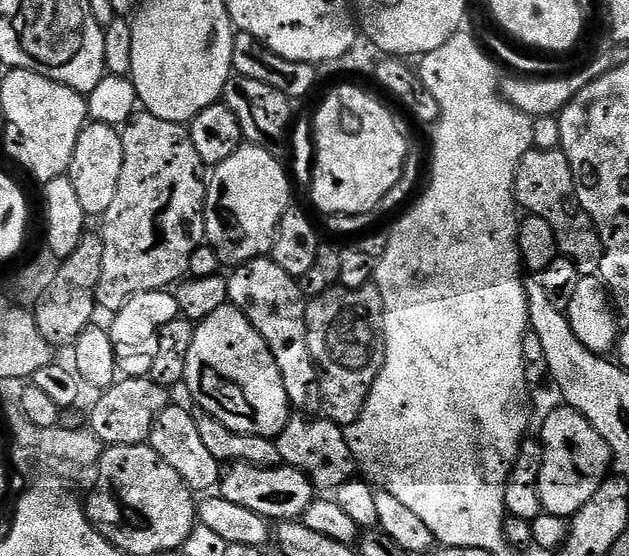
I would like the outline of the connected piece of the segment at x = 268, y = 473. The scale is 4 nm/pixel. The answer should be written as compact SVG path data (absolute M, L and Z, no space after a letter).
M228 462L220 469L218 495L227 502L246 507L269 522L296 522L303 517L306 506L317 499L318 492L312 487L312 479L307 474L297 468L289 468L283 462L274 468L259 468L246 462Z

